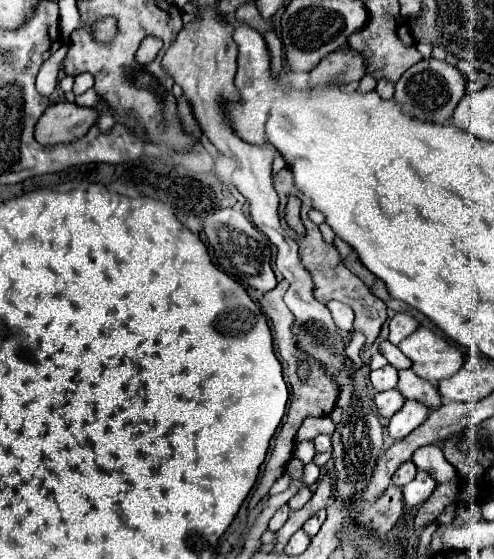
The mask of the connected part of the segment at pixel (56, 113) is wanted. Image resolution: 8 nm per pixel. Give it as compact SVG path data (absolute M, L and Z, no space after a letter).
M75 102L51 104L35 126L35 140L43 146L73 142L87 134L97 122L97 110L81 108Z

